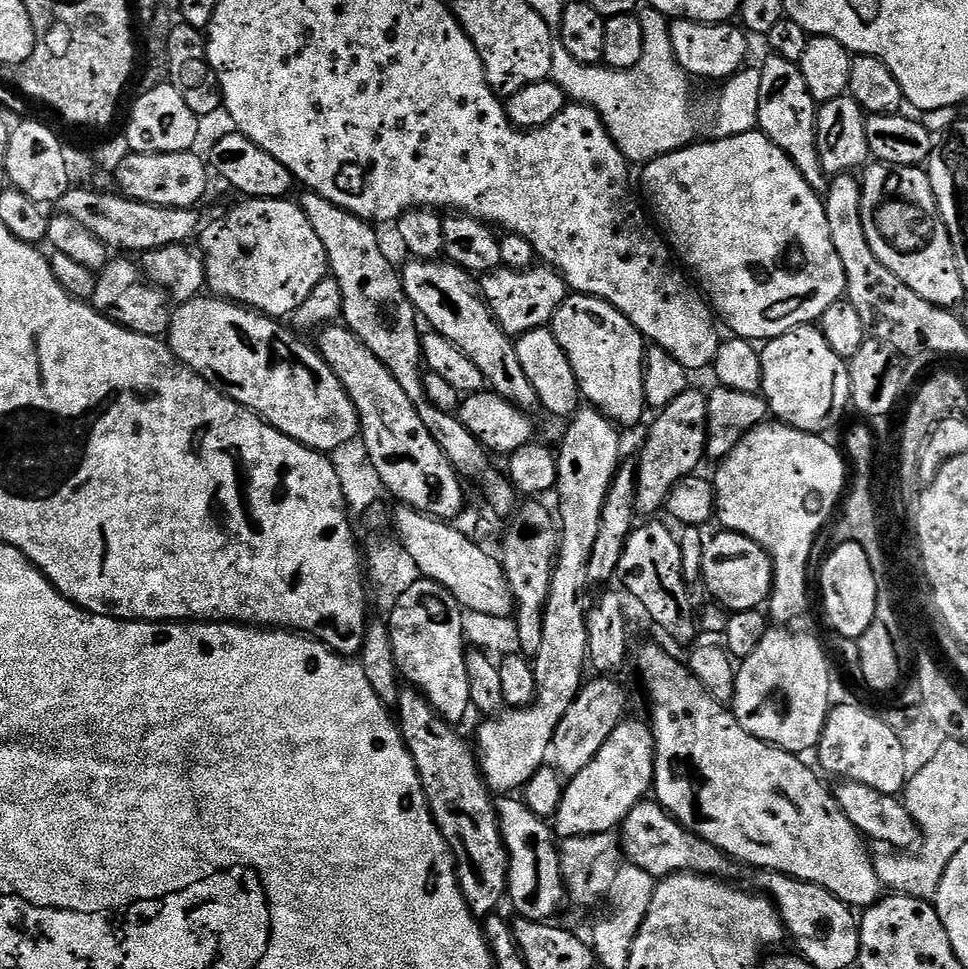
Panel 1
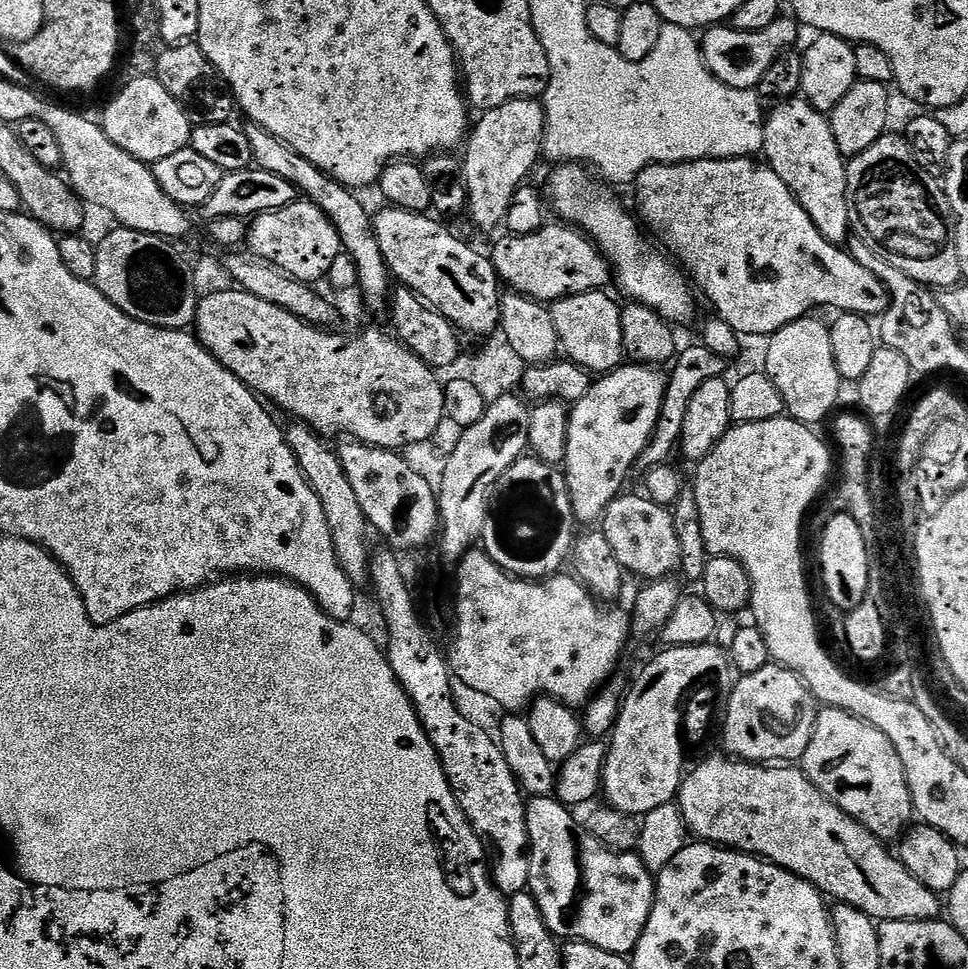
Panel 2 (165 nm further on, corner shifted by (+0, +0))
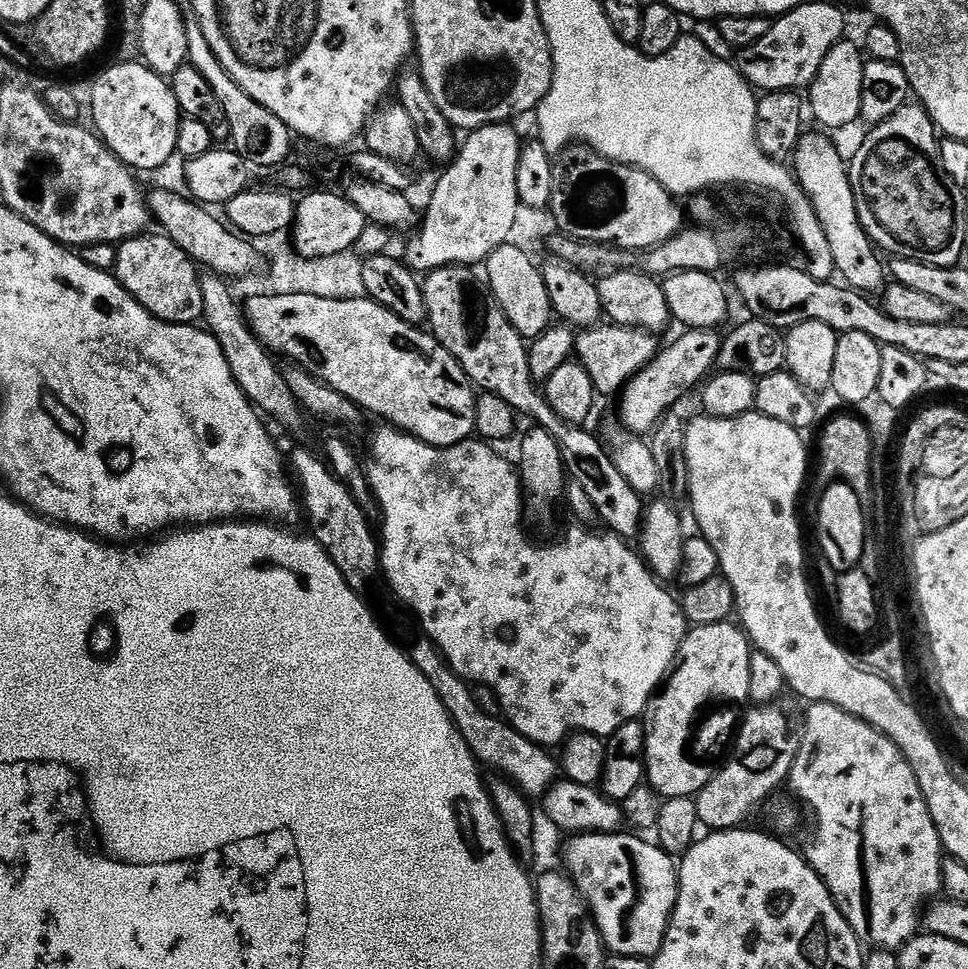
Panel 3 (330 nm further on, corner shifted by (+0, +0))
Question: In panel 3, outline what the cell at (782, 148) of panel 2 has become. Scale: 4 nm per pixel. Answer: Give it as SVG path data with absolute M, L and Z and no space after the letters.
M820 130L815 131L805 131L796 144L794 175L806 198L810 198L814 214L818 214L818 222L822 222L822 230L826 230L826 239L830 242L830 250L834 254L834 266L839 279L856 292L879 293L886 284L886 268L885 265L884 268L880 265L878 249L860 225L852 183L848 181L849 165L845 157L844 160L840 157L835 142L828 137L831 135Z

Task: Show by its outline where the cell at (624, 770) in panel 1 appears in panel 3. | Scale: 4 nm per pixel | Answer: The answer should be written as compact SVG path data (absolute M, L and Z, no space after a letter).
M735 623L695 626L685 635L672 668L644 709L644 774L646 784L658 797L673 800L683 796L695 797L707 786L704 772L684 764L680 748L684 748L684 736L688 736L688 724L692 724L692 712L708 700L708 696L748 700L750 694L750 658L754 651L743 627Z

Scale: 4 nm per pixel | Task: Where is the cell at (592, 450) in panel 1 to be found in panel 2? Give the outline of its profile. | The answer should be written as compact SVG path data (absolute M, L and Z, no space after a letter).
M628 362L601 375L593 383L591 390L577 404L571 405L562 471L568 480L569 496L577 521L599 521L610 502L625 491L624 483L627 482L628 475L633 475L636 459L642 454L642 450L646 450L658 426L658 414L662 410L662 398L666 394L667 385L668 377L659 367Z

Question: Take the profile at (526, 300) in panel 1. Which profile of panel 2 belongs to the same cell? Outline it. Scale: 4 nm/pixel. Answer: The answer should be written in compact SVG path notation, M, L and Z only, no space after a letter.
M564 222L555 223L545 223L534 234L504 234L493 246L490 259L501 285L517 292L519 296L538 300L545 306L564 296L607 289L613 274L600 249L579 228Z

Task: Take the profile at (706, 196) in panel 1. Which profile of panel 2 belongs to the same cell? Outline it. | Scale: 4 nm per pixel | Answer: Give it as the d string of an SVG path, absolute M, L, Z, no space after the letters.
M736 156L732 160L691 160L685 164L651 164L649 168L642 170L642 174L636 176L635 188L636 204L640 207L638 216L646 228L646 223L648 223L647 231L675 257L679 267L694 281L695 287L699 291L701 288L708 295L709 302L716 307L715 315L721 316L741 337L771 337L773 332L777 332L779 328L785 328L790 322L805 319L811 313L808 312L811 308L837 308L835 311L840 314L856 312L859 316L869 318L879 317L888 309L888 291L884 288L884 284L878 282L878 278L874 278L874 274L870 274L866 266L858 266L858 262L854 262L852 255L843 247L822 238L818 226L810 222L810 214L802 210L802 206L796 201L794 194L786 186L786 182L782 182L782 178L778 178L778 174L774 174L774 170L759 159Z

